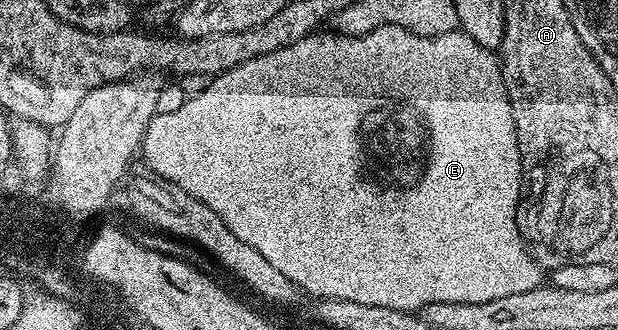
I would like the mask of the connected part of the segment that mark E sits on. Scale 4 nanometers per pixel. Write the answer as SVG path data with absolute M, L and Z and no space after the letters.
M399 26L378 27L375 31L363 37L347 37L344 34L334 31L316 31L309 37L301 38L297 43L285 47L281 51L273 51L269 55L261 55L257 59L249 59L249 63L241 63L229 71L220 73L218 77L208 80L207 84L200 88L199 92L190 94L186 98L184 105L179 105L176 109L171 109L168 113L159 111L147 125L141 144L141 157L147 160L147 165L152 174L169 182L171 185L180 185L193 199L201 199L205 207L213 207L217 215L237 235L237 239L242 239L249 243L249 247L255 248L260 255L265 255L285 279L294 283L296 290L312 293L315 299L324 297L336 297L337 299L353 299L353 303L373 303L376 307L393 307L394 309L406 309L408 311L418 311L429 303L489 303L489 299L505 299L505 295L517 295L517 291L533 291L541 284L539 277L540 262L533 256L532 250L525 244L522 235L519 233L519 225L515 221L515 208L519 206L519 194L523 183L523 164L519 154L519 144L517 143L517 131L513 127L513 111L505 91L503 82L503 71L501 62L494 52L485 47L481 47L469 35L461 31L454 31L449 34L437 35L436 37L422 37L421 35L410 33Z

